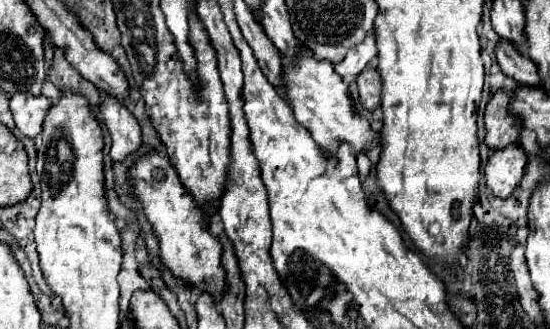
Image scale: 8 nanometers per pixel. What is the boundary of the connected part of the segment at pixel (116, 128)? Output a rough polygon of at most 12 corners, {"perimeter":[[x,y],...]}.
{"perimeter":[[103,93],[99,113],[111,133],[111,159],[141,147],[141,127]]}

